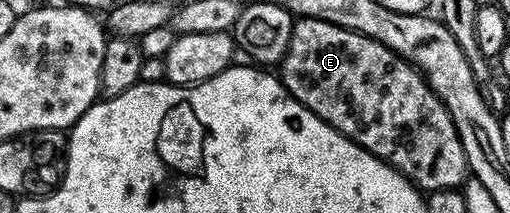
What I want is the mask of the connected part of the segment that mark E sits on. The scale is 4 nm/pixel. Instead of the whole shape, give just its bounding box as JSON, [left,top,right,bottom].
[279,17,469,189]

